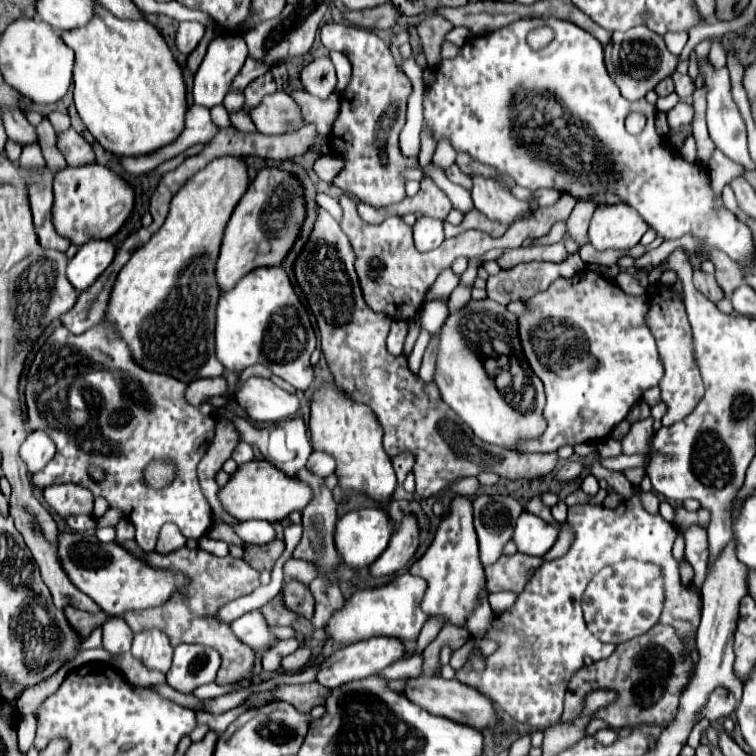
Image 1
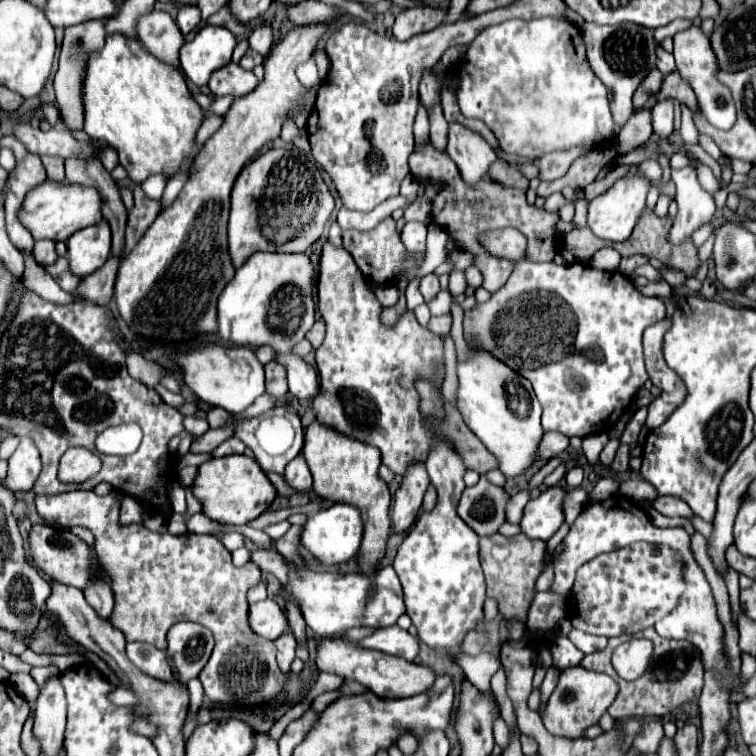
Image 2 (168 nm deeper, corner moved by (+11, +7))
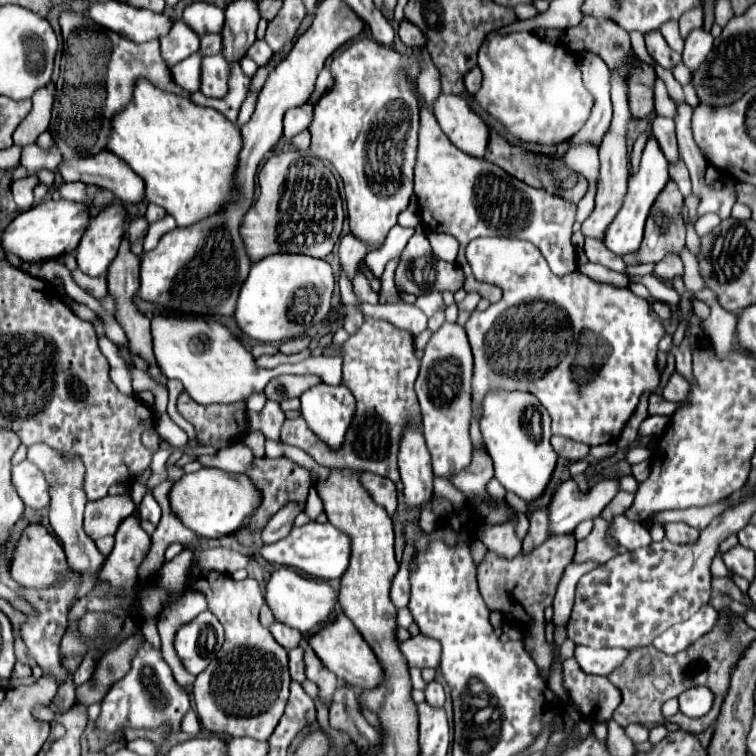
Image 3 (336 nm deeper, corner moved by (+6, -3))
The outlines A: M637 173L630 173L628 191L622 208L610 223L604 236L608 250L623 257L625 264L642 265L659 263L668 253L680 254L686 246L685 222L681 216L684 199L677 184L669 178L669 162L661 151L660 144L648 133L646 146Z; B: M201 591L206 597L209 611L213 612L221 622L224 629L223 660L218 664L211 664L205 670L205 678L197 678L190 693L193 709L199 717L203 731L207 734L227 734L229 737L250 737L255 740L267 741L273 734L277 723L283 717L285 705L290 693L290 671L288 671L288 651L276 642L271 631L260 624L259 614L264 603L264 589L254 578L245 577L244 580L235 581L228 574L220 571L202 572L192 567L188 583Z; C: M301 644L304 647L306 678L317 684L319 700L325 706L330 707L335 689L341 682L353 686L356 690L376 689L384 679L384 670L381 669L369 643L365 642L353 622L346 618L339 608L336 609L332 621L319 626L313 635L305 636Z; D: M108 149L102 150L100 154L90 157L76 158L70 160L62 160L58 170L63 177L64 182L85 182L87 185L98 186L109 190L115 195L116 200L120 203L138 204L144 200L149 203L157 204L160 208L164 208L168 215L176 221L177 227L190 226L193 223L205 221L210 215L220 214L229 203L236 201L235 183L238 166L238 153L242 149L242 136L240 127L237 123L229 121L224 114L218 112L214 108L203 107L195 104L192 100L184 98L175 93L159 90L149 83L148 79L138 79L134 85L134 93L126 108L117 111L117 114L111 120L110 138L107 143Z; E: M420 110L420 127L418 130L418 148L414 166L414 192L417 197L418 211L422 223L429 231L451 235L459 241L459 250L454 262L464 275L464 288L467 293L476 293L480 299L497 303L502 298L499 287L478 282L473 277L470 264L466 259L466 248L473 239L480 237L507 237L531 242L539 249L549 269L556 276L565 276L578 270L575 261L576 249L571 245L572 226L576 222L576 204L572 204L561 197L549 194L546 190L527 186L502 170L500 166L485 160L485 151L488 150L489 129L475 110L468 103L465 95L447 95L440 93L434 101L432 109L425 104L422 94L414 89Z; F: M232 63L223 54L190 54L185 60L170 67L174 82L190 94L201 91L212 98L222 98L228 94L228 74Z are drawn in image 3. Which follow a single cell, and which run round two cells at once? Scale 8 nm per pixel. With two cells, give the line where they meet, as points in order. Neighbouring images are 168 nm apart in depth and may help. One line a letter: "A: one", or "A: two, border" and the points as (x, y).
A: two, border (669, 178), (657, 194), (647, 214), (640, 246), (634, 253), (626, 254), (623, 257)
B: one
C: two, border (305, 638), (308, 646), (318, 659), (341, 681)
D: two, border (108, 149), (120, 157), (144, 182), (144, 196), (146, 199)
E: two, border (432, 109), (438, 126), (458, 149), (474, 157), (484, 157)
F: two, border (204, 56), (200, 62), (200, 90)

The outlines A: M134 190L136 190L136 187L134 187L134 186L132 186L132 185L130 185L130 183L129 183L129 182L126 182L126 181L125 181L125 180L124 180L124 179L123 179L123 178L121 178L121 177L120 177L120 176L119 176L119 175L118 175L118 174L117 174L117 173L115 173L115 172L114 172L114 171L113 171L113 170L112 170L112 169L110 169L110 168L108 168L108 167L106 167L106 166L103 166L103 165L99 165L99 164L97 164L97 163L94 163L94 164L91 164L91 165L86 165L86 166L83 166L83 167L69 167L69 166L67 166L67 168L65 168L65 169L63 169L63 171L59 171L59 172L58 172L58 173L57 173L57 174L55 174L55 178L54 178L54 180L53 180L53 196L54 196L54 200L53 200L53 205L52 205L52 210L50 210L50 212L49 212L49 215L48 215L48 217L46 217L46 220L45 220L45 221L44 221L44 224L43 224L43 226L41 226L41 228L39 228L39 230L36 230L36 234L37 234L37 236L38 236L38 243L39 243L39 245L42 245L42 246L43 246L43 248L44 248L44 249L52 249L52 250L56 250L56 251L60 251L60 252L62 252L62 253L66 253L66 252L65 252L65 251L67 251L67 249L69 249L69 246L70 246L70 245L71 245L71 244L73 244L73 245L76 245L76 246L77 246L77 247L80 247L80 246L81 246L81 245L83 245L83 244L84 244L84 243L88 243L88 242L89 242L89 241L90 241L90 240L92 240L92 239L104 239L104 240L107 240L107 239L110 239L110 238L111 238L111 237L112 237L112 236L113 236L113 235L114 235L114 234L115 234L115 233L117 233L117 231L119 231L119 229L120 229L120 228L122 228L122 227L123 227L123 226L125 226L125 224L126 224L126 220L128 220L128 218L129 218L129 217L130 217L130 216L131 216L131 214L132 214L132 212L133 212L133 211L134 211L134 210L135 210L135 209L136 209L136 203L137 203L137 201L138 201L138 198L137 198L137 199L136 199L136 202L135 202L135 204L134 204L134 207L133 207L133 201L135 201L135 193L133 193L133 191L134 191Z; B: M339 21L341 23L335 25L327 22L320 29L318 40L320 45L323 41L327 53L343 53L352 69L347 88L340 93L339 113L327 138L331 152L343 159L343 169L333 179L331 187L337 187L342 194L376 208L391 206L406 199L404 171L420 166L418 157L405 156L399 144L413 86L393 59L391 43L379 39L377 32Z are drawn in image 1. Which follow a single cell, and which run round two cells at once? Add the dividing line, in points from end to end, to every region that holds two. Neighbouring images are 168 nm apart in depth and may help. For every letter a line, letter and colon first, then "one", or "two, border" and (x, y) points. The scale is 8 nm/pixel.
A: two, border (49, 215), (51, 216), (54, 230), (71, 243)
B: one

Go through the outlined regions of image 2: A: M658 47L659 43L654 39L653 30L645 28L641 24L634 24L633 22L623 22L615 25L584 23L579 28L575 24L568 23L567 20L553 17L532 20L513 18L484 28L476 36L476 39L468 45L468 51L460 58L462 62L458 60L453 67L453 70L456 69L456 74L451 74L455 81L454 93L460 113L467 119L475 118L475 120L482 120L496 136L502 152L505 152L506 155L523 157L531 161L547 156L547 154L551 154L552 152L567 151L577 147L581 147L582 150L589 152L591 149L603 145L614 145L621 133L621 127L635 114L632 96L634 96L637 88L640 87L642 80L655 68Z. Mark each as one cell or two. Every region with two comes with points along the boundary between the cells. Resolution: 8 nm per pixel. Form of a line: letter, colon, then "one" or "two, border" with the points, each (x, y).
A: two, border (580, 28), (589, 66), (607, 90), (611, 114), (613, 119), (621, 126)

